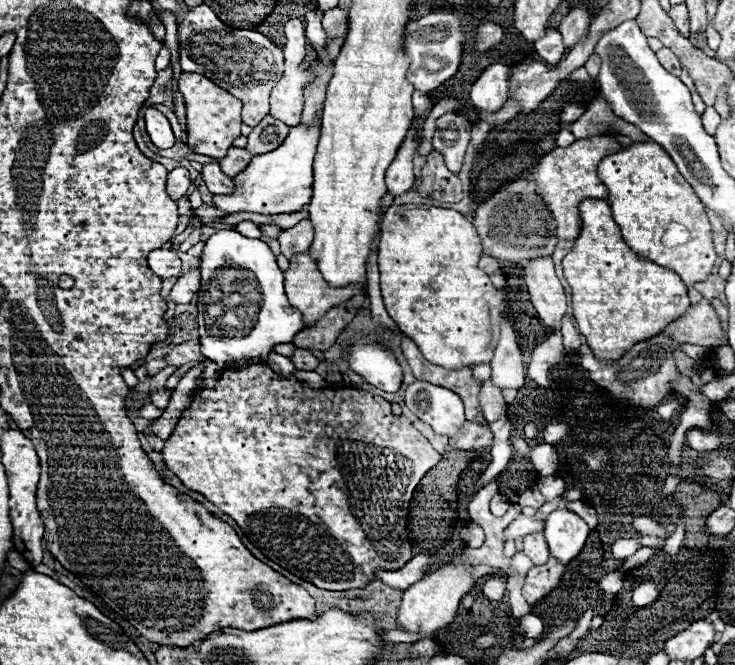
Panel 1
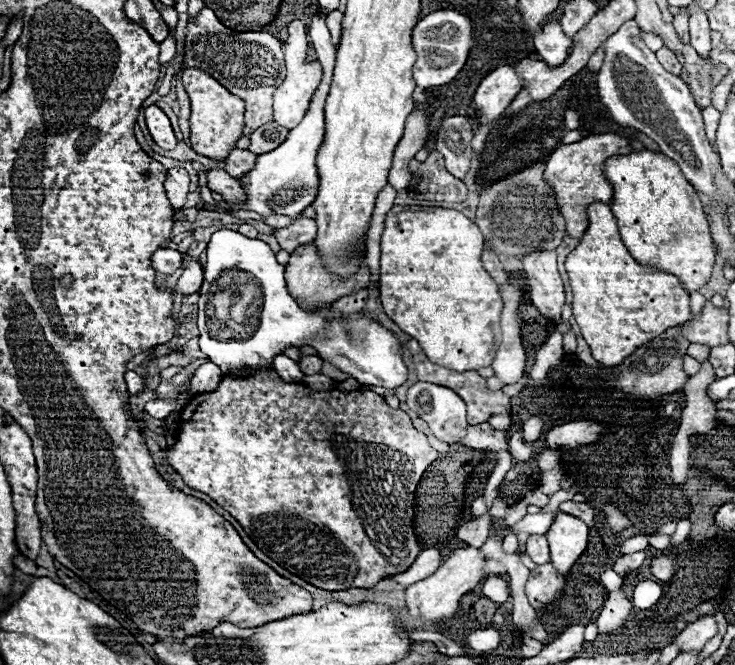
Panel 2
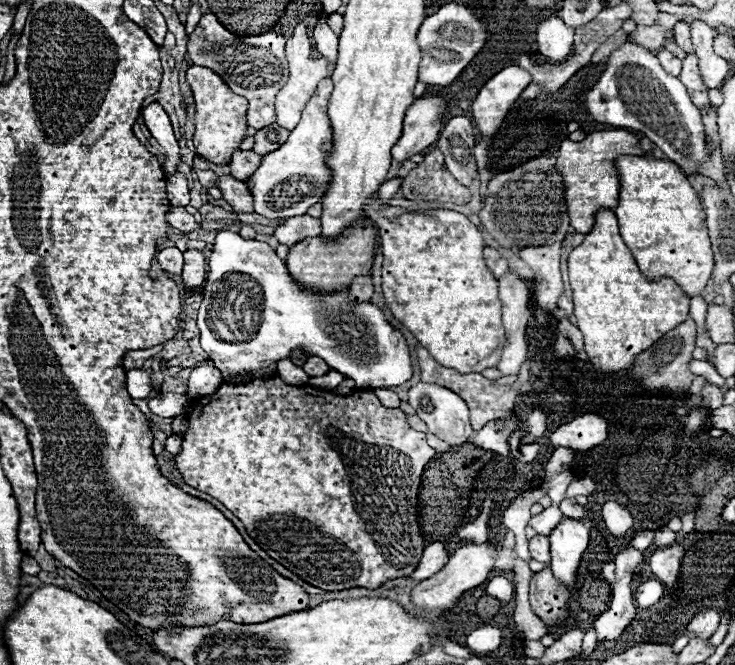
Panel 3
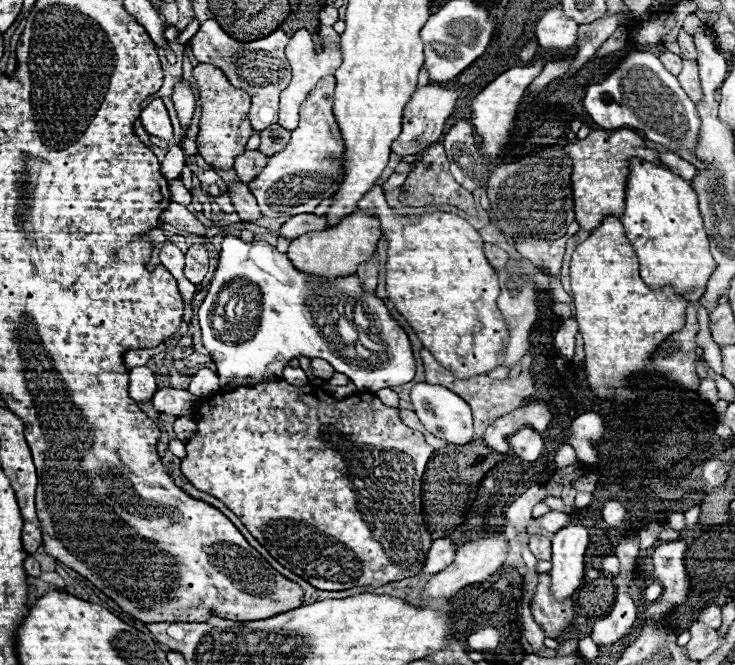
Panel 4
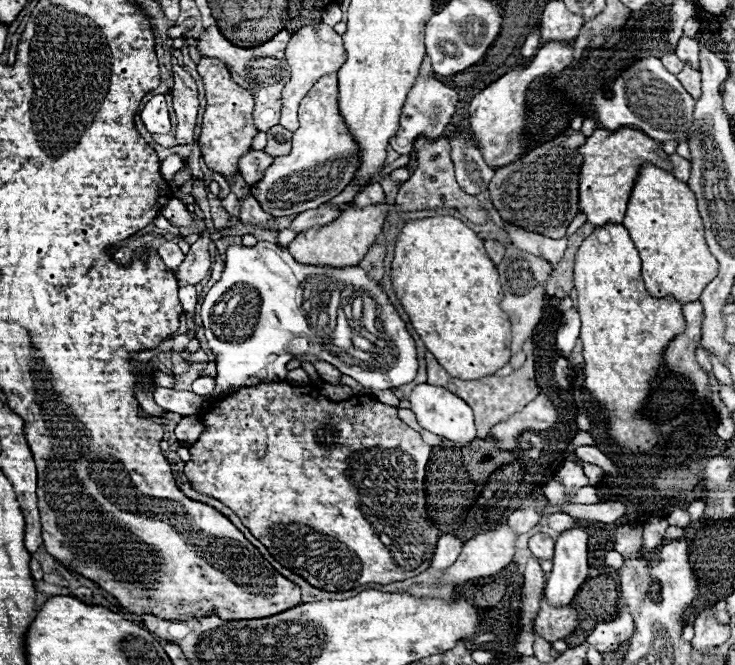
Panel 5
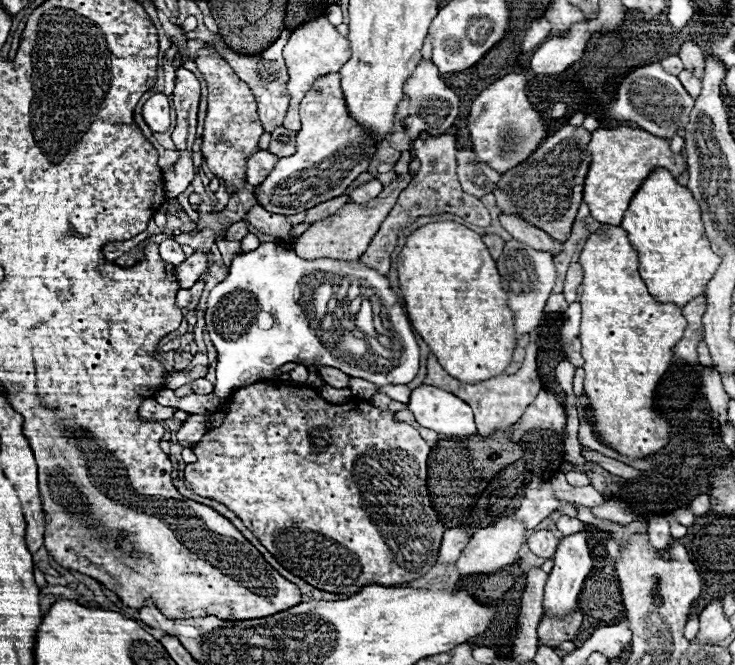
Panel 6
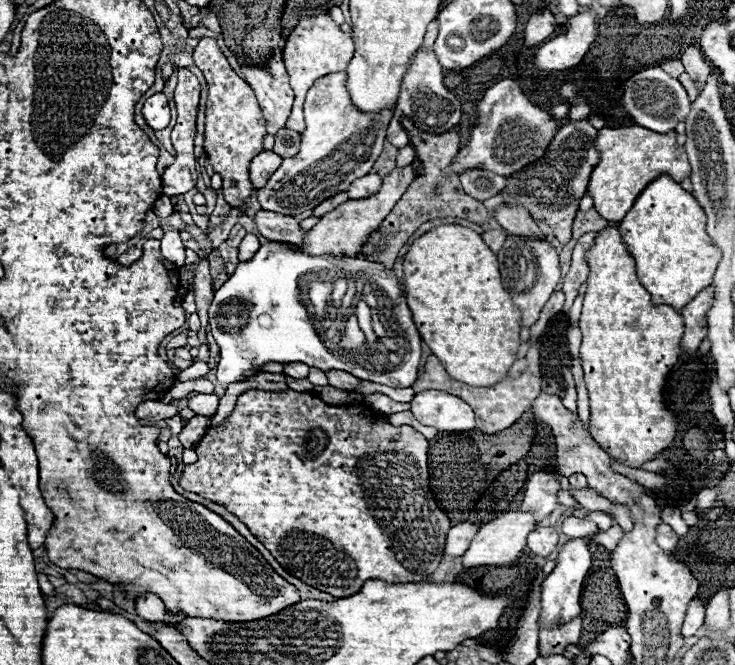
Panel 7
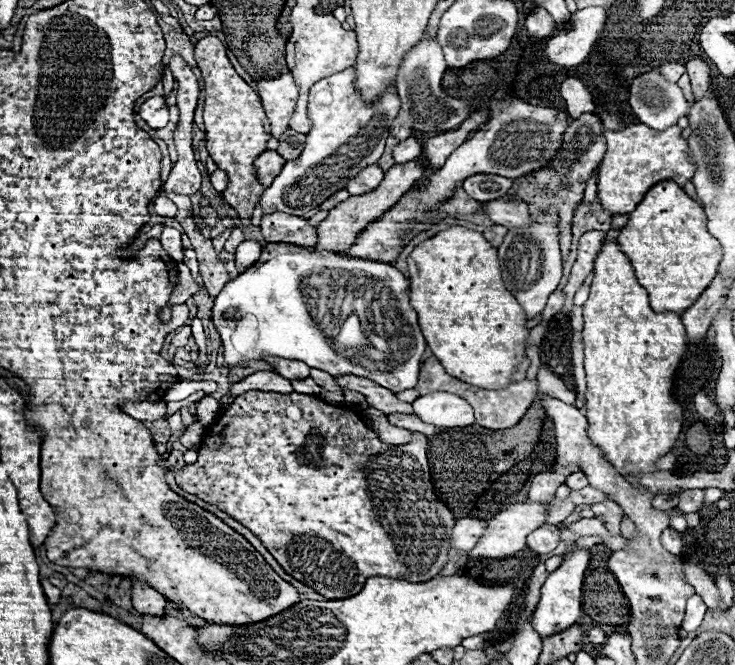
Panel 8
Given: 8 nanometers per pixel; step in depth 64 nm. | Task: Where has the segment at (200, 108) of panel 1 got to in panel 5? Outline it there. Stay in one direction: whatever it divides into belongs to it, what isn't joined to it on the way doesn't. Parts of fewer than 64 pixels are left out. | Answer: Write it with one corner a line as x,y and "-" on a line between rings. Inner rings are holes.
202,56
198,62
198,72
206,90
206,112
202,120
202,134
198,138
202,158
212,172
218,172
230,180
238,174
238,156
242,156
242,152
250,152
252,140
260,132
252,120
254,96
232,80
222,60

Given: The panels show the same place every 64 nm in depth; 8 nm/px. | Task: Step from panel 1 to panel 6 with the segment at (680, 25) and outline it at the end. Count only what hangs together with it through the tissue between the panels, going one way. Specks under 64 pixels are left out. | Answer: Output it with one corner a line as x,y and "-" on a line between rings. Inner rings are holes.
684,42
678,56
684,62
684,68
688,72
694,72
694,76
698,76
702,80
702,72
706,68
706,58
704,58
702,48
698,44
694,44
694,42

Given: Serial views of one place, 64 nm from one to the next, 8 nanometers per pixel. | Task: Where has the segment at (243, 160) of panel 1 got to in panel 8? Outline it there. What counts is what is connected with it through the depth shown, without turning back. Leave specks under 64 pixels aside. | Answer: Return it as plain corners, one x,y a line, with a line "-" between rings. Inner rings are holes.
266,150
264,154
260,154
254,162
256,172
258,172
258,180
266,186
270,184
270,180
274,180
274,176
278,176
278,170
282,170
282,164
286,160
276,152
276,150

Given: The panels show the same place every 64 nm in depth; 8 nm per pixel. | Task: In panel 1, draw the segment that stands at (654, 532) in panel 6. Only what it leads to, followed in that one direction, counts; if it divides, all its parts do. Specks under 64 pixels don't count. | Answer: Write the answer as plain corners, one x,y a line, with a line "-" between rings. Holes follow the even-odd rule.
620,538
612,544
612,556
622,560
622,558
634,554
638,550
638,544
640,544
638,538

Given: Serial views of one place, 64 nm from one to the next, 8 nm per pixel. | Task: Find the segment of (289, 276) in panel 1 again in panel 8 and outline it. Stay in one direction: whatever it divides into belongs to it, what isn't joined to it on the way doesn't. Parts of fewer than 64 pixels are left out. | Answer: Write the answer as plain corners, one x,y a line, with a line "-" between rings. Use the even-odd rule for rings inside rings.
418,158
418,160
410,160
410,162
404,162
404,164
394,164
386,174
384,174
384,180
380,182
378,188
362,194
362,196
350,196
348,200
340,202
336,208
330,210
328,218
322,220
318,224
318,244
314,246
316,252
320,250
328,250
328,252
344,252
348,250
356,236
370,224
374,222
378,216
382,216
390,206
394,206
402,194
406,194
416,180
420,180
426,172
426,158

